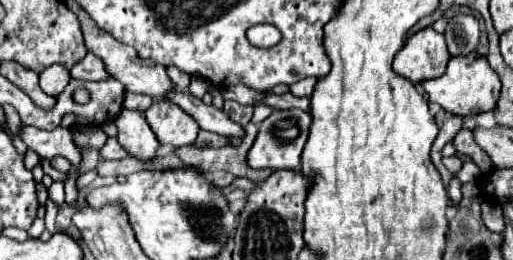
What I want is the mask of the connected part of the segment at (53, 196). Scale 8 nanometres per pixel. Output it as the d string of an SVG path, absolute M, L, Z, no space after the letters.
M54 181L47 189L49 198L57 205L61 205L65 201L64 183Z

